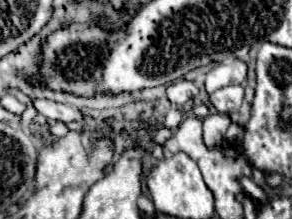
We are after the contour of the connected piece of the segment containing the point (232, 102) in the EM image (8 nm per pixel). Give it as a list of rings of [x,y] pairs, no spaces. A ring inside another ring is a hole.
[[[227,85],[227,87],[211,93],[209,99],[211,99],[211,105],[219,113],[223,113],[223,115],[235,113],[235,111],[239,111],[239,107],[243,103],[243,87],[241,85]]]

